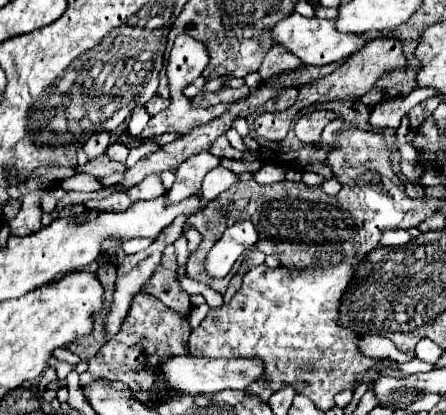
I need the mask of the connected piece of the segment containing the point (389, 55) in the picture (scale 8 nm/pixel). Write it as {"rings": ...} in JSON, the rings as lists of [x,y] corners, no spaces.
{"rings":[[[376,39],[368,45],[364,45],[360,51],[356,51],[332,75],[324,77],[312,85],[302,87],[298,101],[306,101],[308,105],[312,105],[312,103],[326,103],[326,101],[336,101],[336,99],[346,99],[346,97],[362,97],[380,79],[380,75],[384,75],[388,69],[398,69],[398,67],[404,67],[404,53],[400,53],[400,45],[396,45],[396,41]]]}

